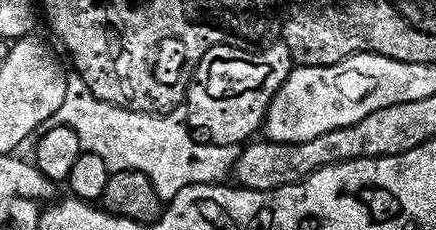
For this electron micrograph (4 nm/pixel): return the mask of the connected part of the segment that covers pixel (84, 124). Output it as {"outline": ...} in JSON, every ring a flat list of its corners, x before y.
{"outline":[[76,73,68,76,65,100,59,111,43,121,39,125,36,134,41,136,56,129,56,127,65,126,75,131,81,140,81,148,86,153,99,155,103,163,113,173,126,173,135,171,147,175,157,192,157,198,162,203,168,203,174,197,192,185,216,185,230,180,233,166,237,164,238,150,231,145,203,145,196,140,189,132,187,117,184,112,174,111,164,115,146,115,143,113,132,113,126,109,120,109,114,105,108,105,105,101,99,100,90,91,83,79]]}

